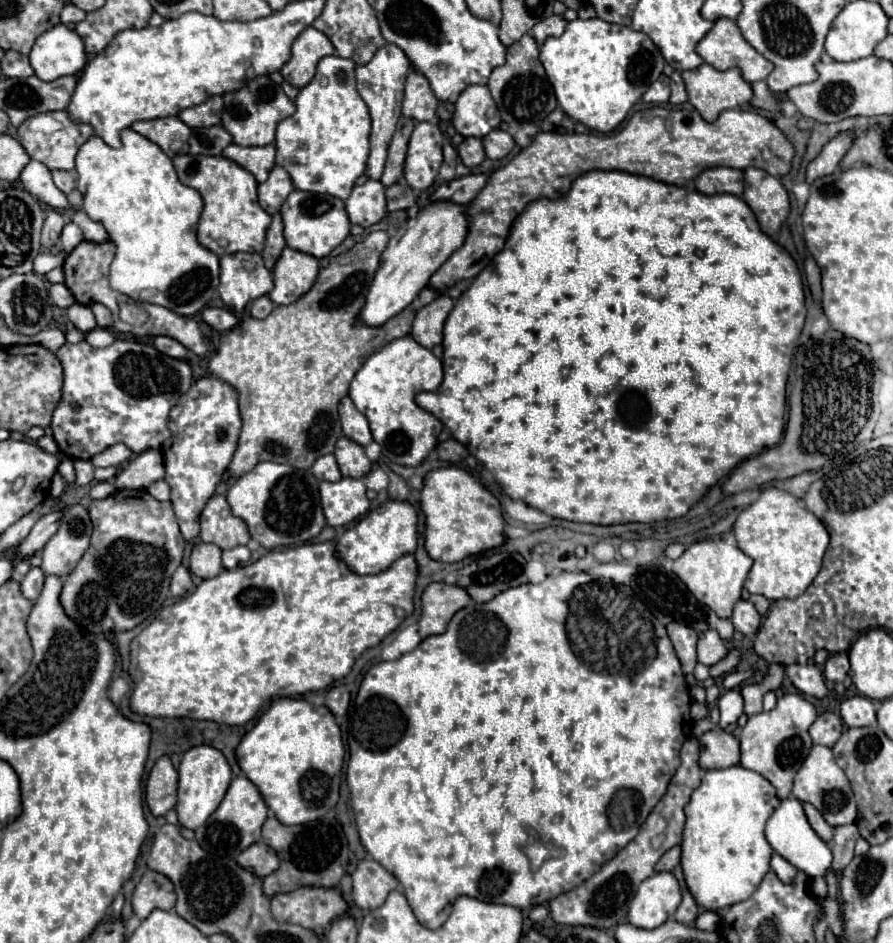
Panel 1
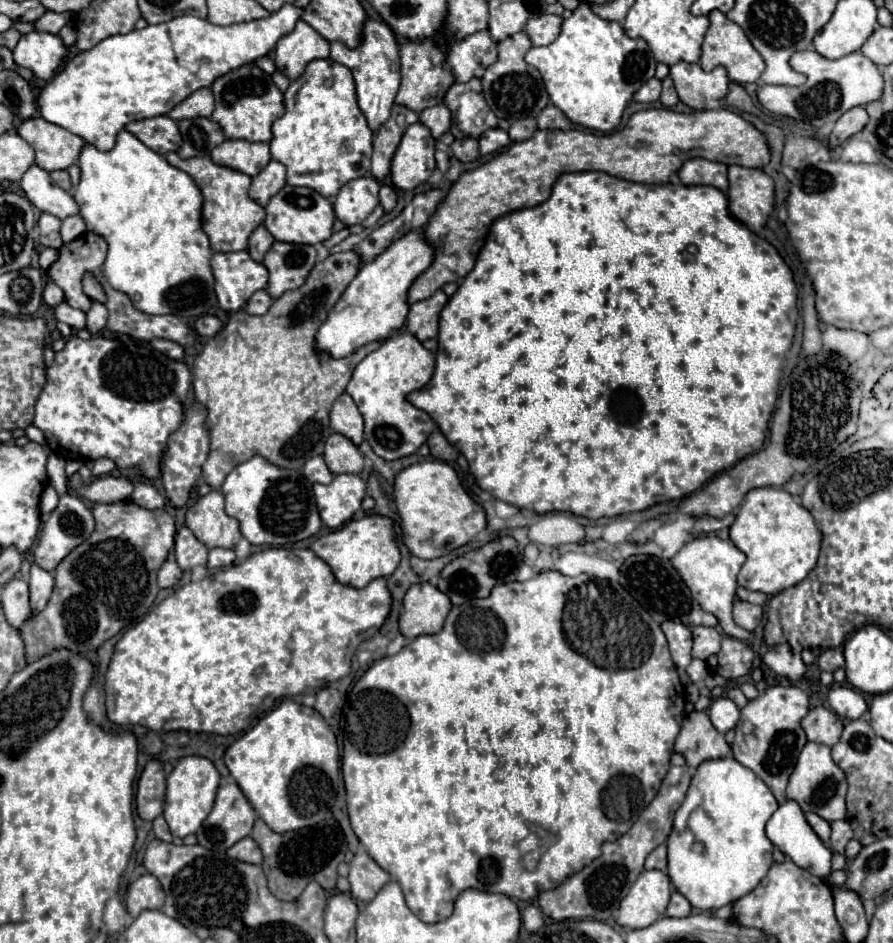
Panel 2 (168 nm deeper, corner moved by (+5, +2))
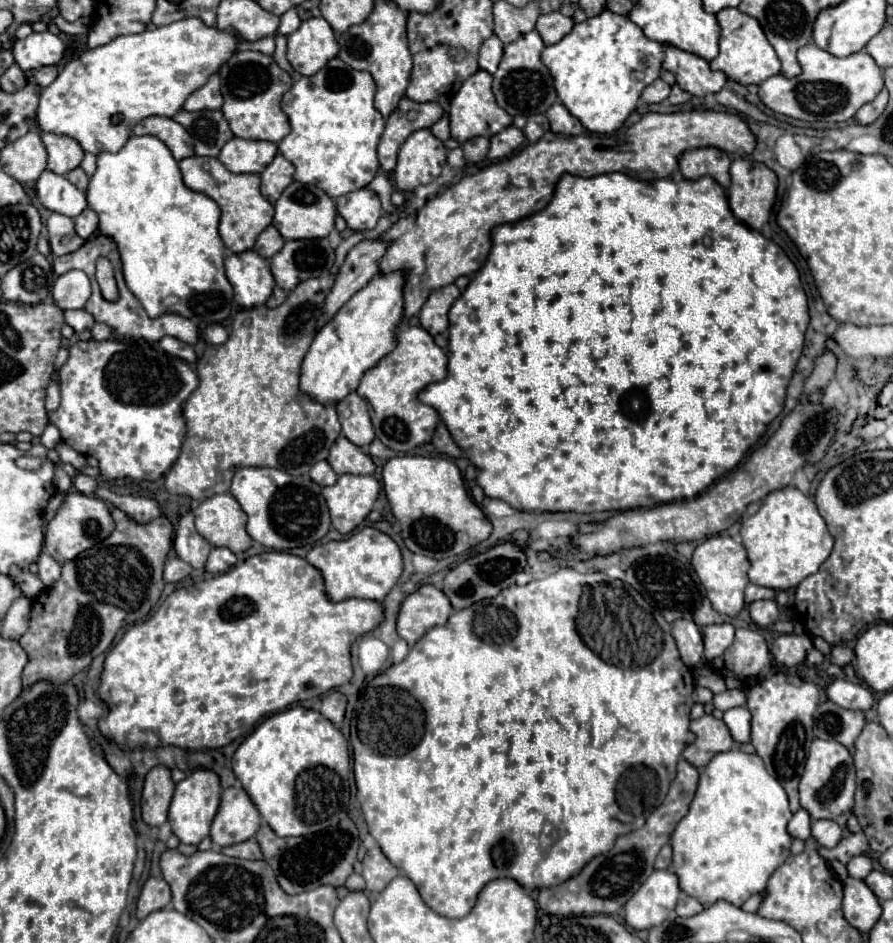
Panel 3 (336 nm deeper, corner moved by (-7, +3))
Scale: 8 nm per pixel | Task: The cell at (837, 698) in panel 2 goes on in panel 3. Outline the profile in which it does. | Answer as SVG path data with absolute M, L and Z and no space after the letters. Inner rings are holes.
M833 679L827 687L827 697L829 697L829 701L833 701L845 709L869 711L873 705L871 691L865 685L851 683L847 679Z

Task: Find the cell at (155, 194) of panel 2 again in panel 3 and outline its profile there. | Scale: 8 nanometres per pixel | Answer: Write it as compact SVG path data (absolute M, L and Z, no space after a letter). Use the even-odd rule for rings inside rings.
M149 135L131 137L117 153L101 153L87 189L87 203L99 215L101 233L117 243L127 287L141 301L149 317L155 319L163 313L177 313L193 323L221 323L229 317L233 289L223 269L225 245L215 229L221 217L219 205L207 195L185 187L179 163L165 143Z

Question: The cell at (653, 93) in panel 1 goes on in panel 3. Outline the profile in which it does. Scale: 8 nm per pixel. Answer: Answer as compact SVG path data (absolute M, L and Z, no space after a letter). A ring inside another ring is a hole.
M655 79L651 85L647 85L647 87L643 89L641 99L643 99L645 103L661 103L663 99L669 97L669 91L671 91L671 87L669 87L663 79Z

